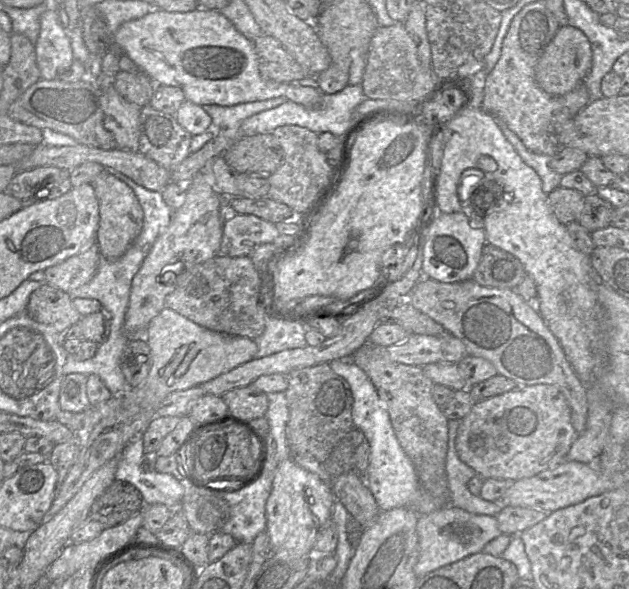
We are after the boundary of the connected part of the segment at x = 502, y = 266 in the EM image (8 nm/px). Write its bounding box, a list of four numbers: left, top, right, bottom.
[472,243,527,290]

